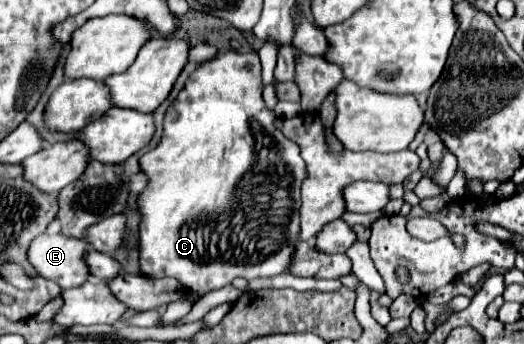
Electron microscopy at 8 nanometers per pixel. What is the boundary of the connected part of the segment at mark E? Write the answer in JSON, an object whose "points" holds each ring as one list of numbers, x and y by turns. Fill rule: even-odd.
{"points":[[41,235,29,247,29,261,37,273,61,285,61,289,79,287,87,281,89,269,83,261,87,243,67,235]]}

